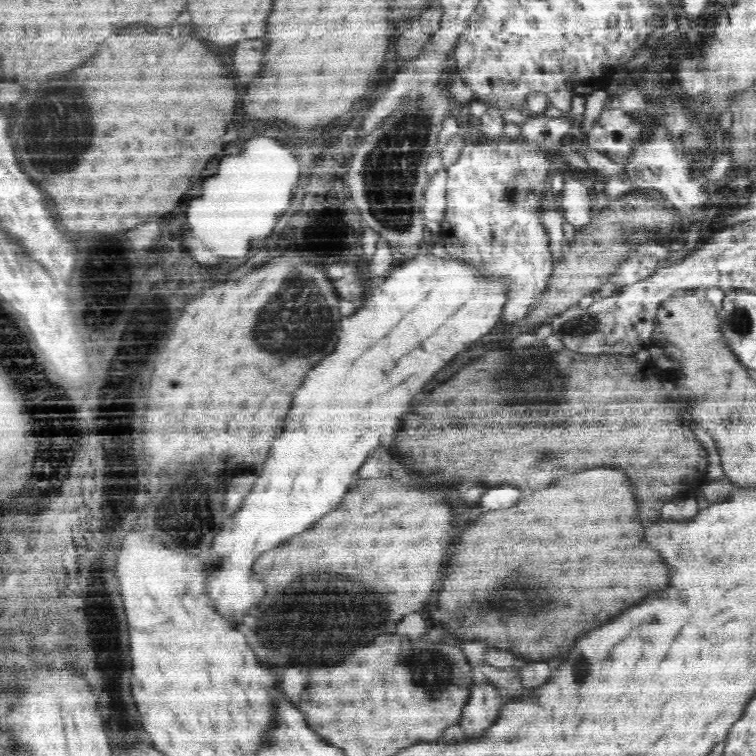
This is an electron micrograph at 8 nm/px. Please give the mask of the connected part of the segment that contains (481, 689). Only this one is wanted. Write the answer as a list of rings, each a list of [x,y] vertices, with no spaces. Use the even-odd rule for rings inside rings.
[[[484,684],[474,688],[470,703],[464,707],[464,720],[460,722],[468,740],[482,738],[484,732],[496,724],[496,720],[500,718],[502,702],[504,699],[492,685]]]

